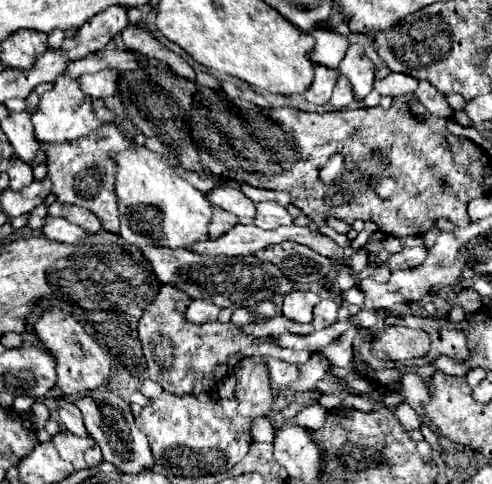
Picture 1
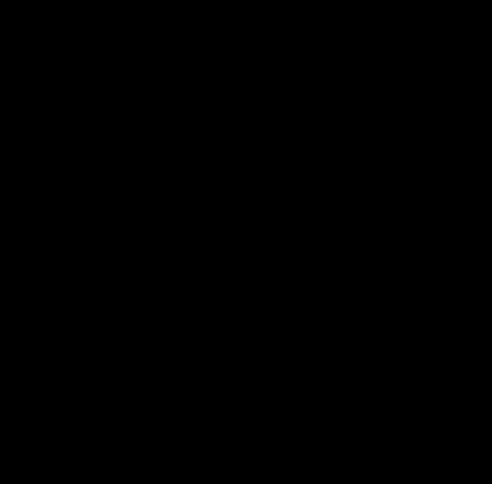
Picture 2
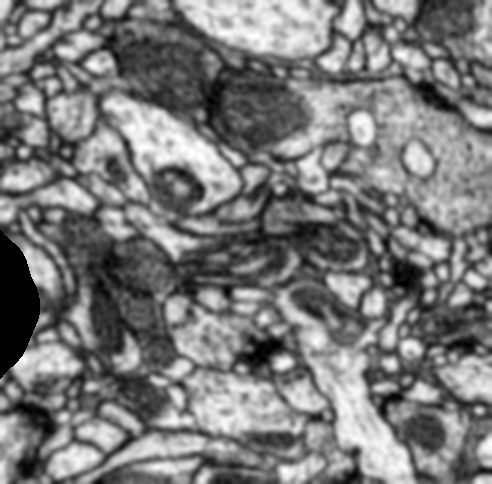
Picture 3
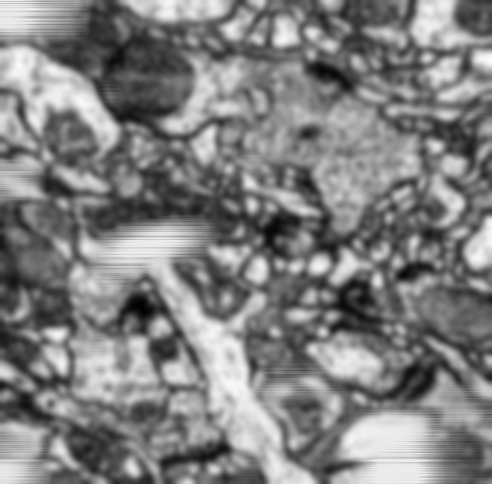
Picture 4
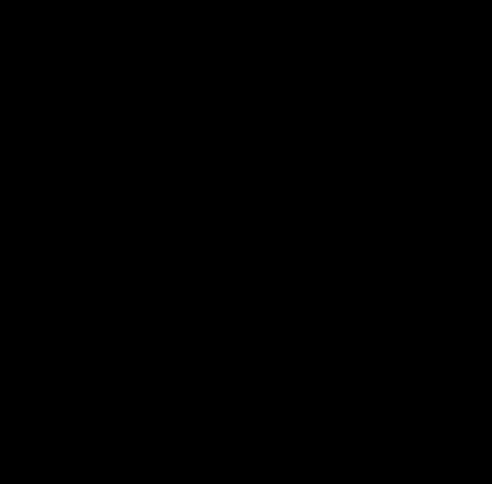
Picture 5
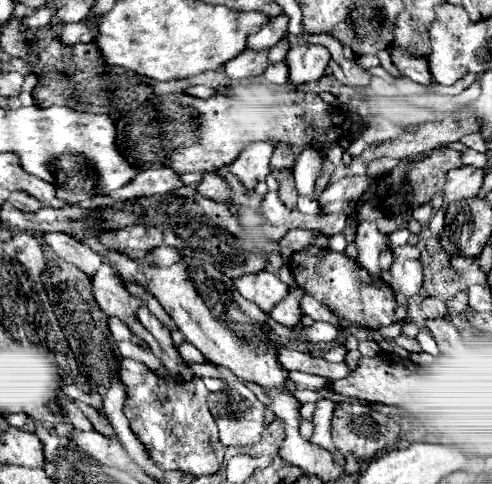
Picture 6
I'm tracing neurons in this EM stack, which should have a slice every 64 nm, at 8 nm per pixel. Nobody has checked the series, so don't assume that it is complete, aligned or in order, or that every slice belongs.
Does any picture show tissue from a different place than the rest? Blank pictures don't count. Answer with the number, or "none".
none

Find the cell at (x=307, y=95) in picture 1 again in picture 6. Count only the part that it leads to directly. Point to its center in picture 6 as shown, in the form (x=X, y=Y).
(x=248, y=65)

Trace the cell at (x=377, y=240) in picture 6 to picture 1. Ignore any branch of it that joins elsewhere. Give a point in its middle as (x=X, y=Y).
(x=280, y=152)

